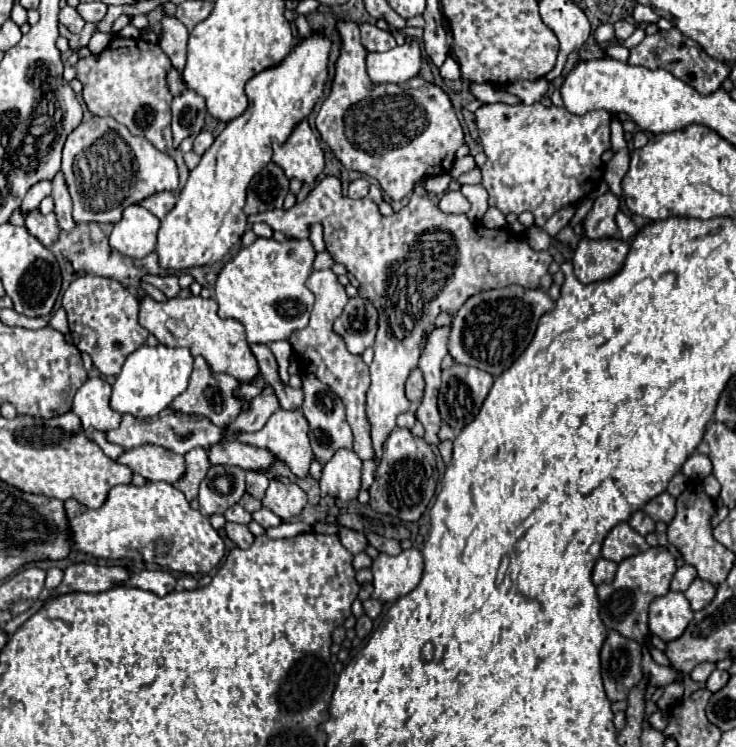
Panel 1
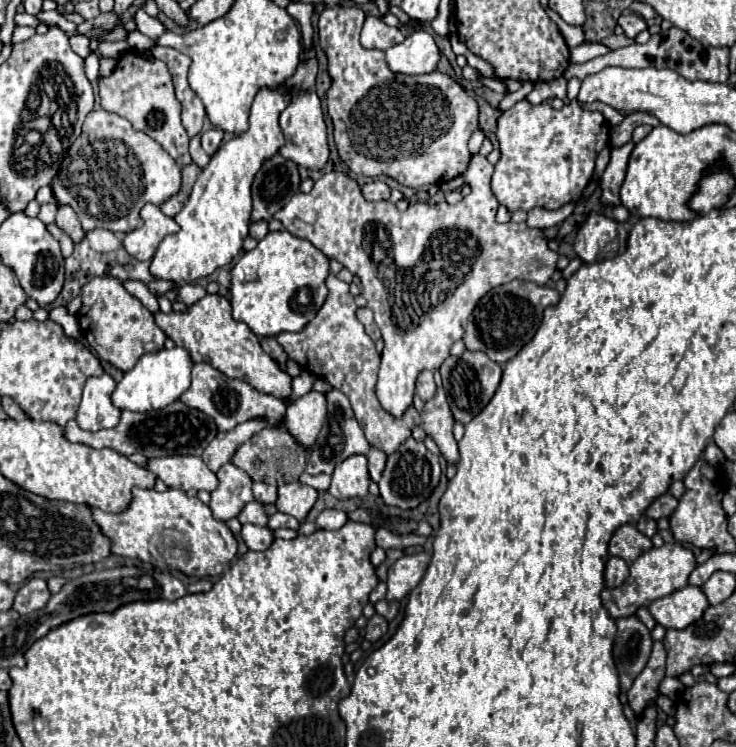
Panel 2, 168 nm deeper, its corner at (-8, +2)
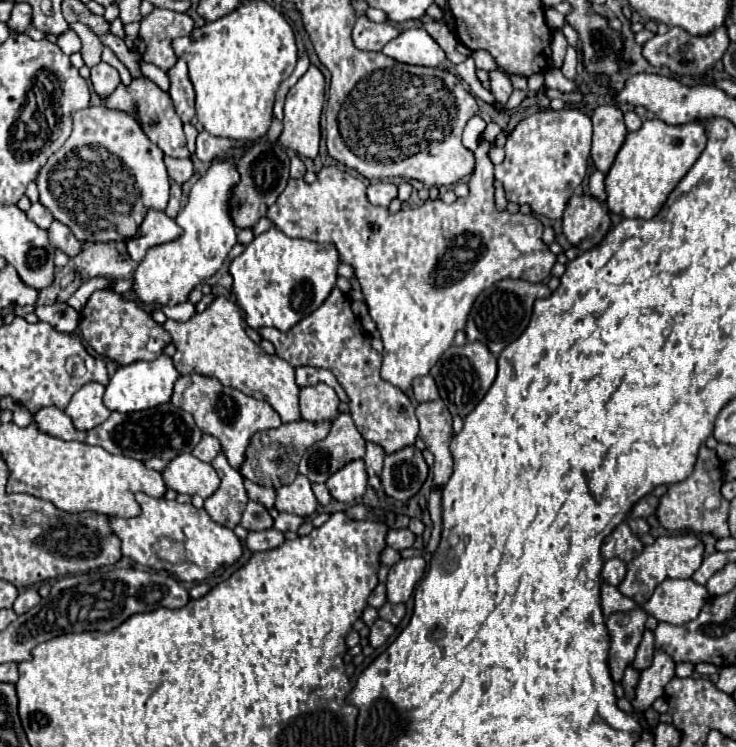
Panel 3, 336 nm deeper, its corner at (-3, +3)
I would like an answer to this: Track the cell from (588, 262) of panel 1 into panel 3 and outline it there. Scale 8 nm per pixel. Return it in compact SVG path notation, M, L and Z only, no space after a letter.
M574 194L562 216L562 230L570 244L582 250L598 244L612 228L606 206L590 194Z

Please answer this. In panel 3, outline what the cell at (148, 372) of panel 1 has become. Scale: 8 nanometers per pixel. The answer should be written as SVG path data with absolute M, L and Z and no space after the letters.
M158 356L156 360L152 362L146 362L146 360L138 360L138 362L132 362L128 366L120 366L116 370L116 374L110 378L110 384L106 386L106 392L104 392L104 404L108 410L112 412L122 412L122 414L128 414L128 412L140 412L140 410L148 410L148 408L156 408L160 404L166 404L170 402L170 396L172 396L172 388L174 388L174 382L178 380L178 372L172 364L172 360L168 356Z

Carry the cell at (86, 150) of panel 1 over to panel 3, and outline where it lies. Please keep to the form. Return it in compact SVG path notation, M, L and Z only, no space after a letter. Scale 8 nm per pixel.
M104 104L94 108L90 106L74 114L70 138L42 166L36 184L40 190L40 202L52 212L58 222L66 224L80 242L124 240L124 236L118 232L124 226L124 218L128 216L136 222L136 226L140 226L146 210L166 208L170 192L170 178L164 166L162 150L148 140L140 124L130 114L106 108Z

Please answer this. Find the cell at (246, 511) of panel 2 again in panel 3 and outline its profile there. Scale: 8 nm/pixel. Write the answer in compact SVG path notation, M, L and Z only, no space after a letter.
M250 500L248 506L246 506L246 510L244 510L244 514L242 514L242 522L240 524L246 530L250 530L250 532L260 532L260 530L272 528L274 520L272 520L272 516L268 514L268 510L262 504Z

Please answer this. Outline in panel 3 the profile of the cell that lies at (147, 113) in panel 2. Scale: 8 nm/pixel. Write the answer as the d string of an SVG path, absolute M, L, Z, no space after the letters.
M142 76L142 80L134 78L130 86L120 84L112 94L110 100L104 100L104 104L108 108L114 110L122 110L122 112L130 112L134 114L134 106L138 106L138 116L136 120L140 122L140 126L144 128L144 134L166 154L172 158L192 158L190 150L186 148L186 138L182 132L182 120L178 120L178 114L174 112L174 106L170 104L170 96L166 92L162 92L152 80L148 80L146 76Z

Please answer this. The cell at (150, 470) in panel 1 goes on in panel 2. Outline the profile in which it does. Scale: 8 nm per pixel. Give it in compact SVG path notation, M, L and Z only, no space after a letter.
M167 455L147 459L145 469L157 475L167 487L189 489L205 489L213 491L217 487L217 475L203 463L201 457L193 455Z

